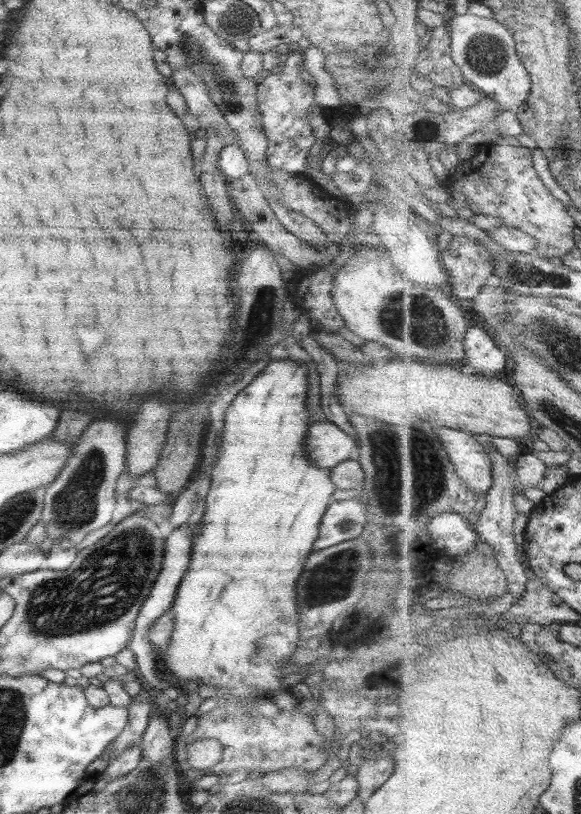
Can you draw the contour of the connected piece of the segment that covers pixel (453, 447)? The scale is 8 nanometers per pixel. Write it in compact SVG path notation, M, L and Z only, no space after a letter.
M435 427L453 461L457 474L478 493L492 488L492 456L471 433L451 427Z

